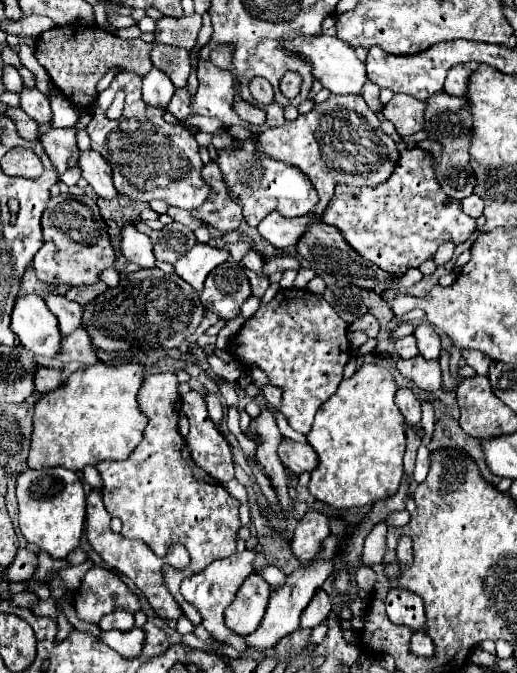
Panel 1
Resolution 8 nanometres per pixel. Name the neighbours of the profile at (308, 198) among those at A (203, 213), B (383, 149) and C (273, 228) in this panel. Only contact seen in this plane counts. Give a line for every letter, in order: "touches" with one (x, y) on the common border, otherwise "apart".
A: touches (229, 190)
B: touches (290, 165)
C: touches (283, 216)

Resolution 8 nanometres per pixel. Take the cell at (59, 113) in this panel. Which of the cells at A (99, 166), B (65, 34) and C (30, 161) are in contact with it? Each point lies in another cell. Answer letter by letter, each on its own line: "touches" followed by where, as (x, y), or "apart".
A: apart
B: touches (65, 97)
C: apart

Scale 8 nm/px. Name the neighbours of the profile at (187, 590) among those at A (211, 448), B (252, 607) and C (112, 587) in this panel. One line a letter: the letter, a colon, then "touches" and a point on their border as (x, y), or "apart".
A: apart
B: touches (228, 606)
C: apart

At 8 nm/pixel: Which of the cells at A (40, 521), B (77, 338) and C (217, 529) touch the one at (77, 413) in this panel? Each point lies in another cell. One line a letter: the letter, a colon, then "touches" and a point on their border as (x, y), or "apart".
A: touches (53, 467)
B: touches (91, 364)
C: touches (142, 432)

